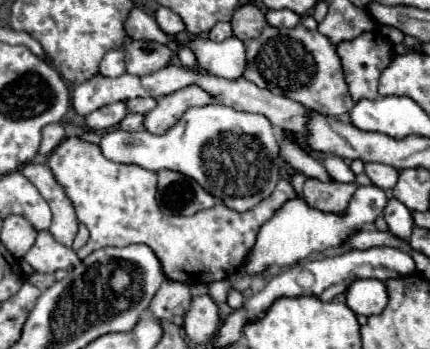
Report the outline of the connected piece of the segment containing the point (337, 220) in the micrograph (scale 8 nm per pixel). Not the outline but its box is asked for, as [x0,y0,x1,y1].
[238,172,388,276]

